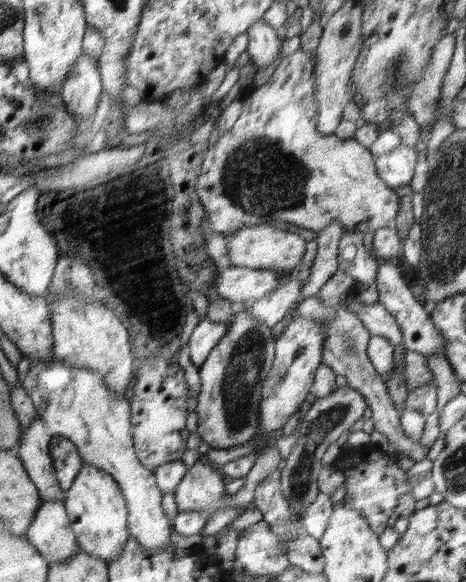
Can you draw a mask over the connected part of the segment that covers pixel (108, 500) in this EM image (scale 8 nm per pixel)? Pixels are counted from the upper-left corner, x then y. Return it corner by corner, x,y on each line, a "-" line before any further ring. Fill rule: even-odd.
83,463
71,487
65,491
65,496
66,515
76,535
77,546
106,564
112,559
118,559
128,539
128,511
120,485
114,477
94,465

